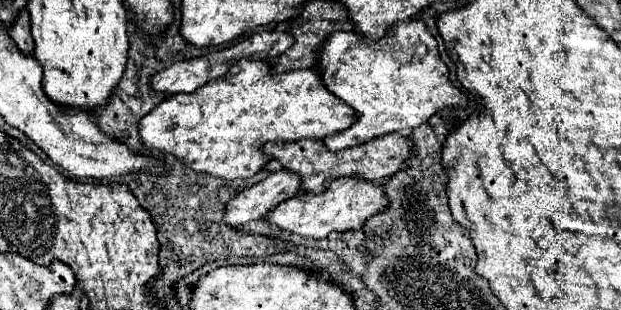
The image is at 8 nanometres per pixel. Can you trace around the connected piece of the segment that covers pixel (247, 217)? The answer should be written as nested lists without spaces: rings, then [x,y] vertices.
[[[270,173],[266,179],[240,191],[232,201],[228,201],[224,223],[236,229],[252,219],[262,219],[264,215],[268,215],[268,211],[272,211],[272,207],[294,197],[300,191],[298,185],[300,179],[294,173]]]

